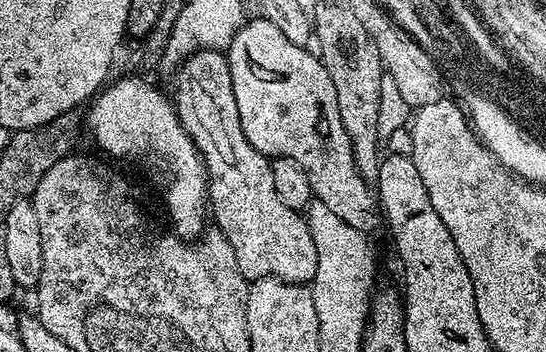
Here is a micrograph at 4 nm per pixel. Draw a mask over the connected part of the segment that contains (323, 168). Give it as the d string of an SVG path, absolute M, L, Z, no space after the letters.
M261 16L251 17L238 28L234 39L225 51L226 59L232 72L232 92L236 92L236 108L240 112L240 128L244 128L244 136L248 136L248 144L256 148L256 152L275 158L296 160L300 168L308 176L311 195L317 201L328 204L334 215L340 216L352 224L352 228L363 232L371 232L380 226L380 207L376 201L375 191L371 183L365 182L354 163L352 144L348 132L344 132L344 124L340 120L340 108L336 108L336 88L332 88L332 79L324 68L317 53L305 46L292 44L272 20Z

